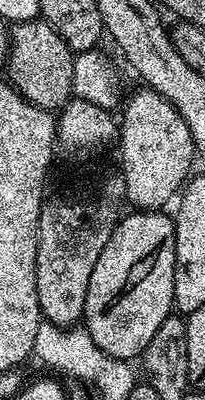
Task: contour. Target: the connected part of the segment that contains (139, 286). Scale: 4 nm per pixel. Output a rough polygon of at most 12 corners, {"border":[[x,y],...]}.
{"border":[[130,211],[92,267],[86,334],[133,362],[175,308],[174,219]]}

